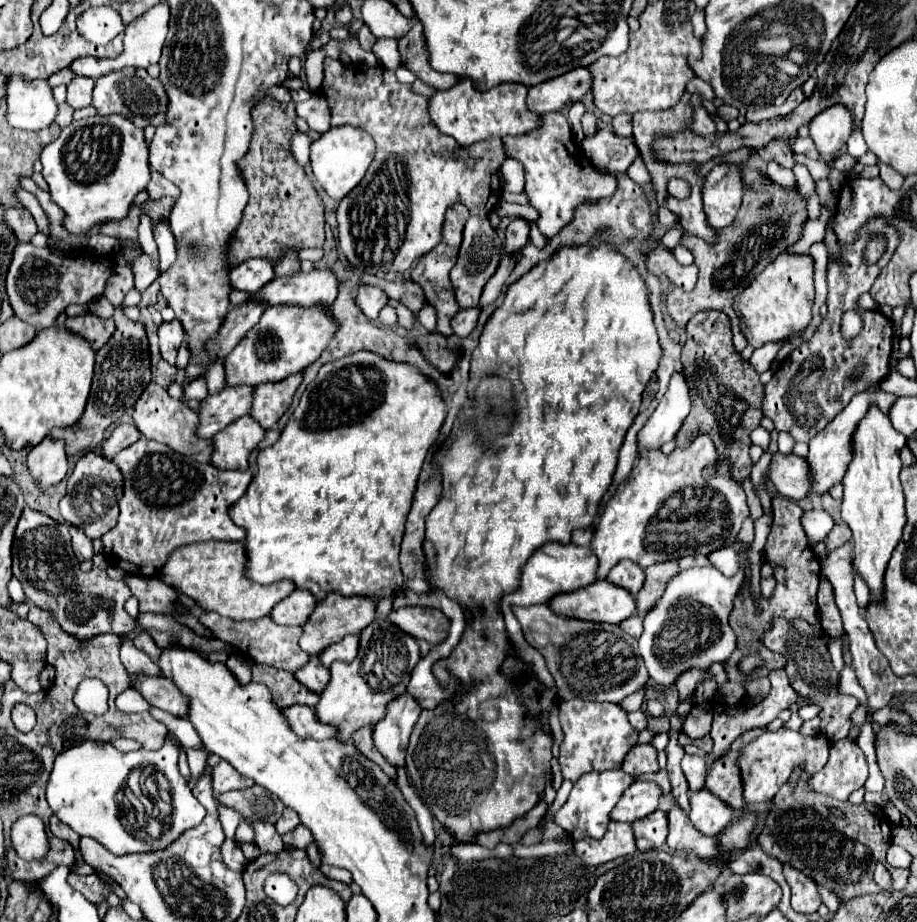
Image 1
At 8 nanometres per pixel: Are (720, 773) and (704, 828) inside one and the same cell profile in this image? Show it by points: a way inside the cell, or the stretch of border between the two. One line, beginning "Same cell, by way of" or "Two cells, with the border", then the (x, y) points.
Two cells, with the border (703, 788), (707, 789), (713, 796), (716, 796), (717, 800), (723, 801), (737, 814)

